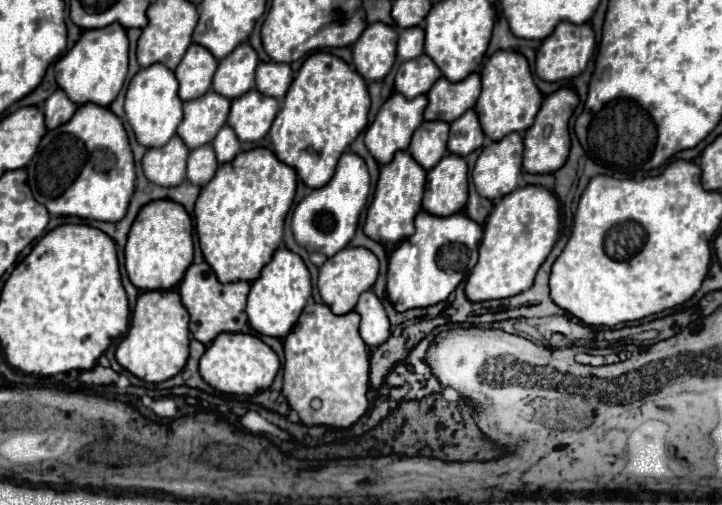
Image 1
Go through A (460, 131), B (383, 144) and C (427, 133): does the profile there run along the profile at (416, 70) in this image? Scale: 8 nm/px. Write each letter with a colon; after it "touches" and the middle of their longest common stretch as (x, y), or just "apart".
A: apart
B: touches (407, 97)
C: apart

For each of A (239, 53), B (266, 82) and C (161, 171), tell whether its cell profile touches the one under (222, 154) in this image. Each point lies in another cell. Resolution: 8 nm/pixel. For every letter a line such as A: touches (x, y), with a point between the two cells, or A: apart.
A: apart
B: apart
C: apart

